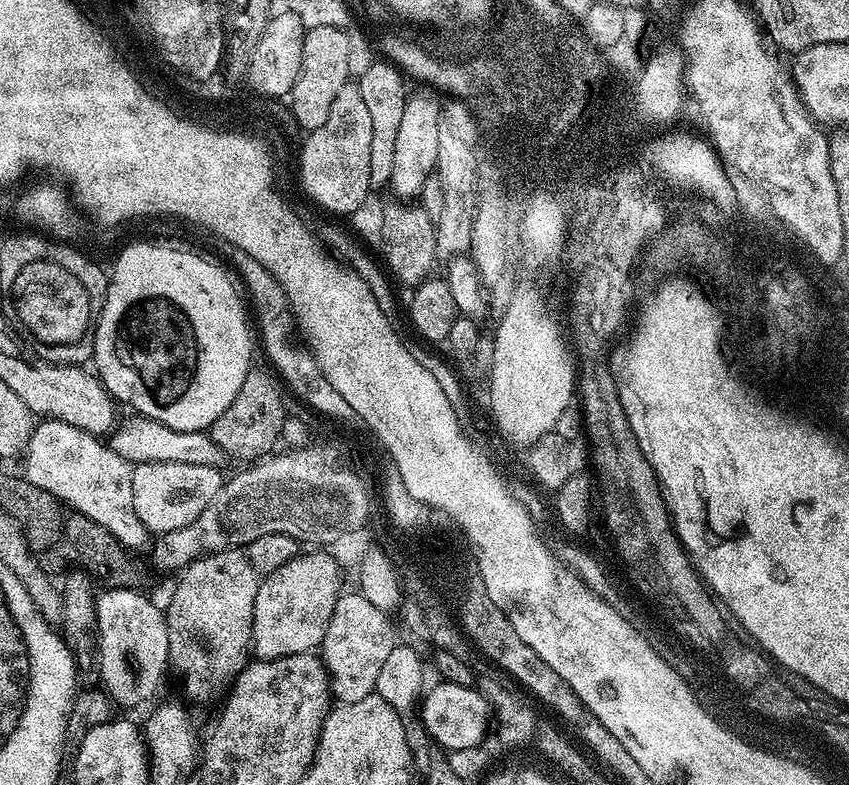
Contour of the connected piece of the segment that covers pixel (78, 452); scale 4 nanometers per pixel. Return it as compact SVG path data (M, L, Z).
M41 419L28 439L28 447L23 453L23 479L29 480L34 486L41 488L67 506L73 513L98 522L98 526L106 526L118 542L122 542L129 550L137 550L150 539L148 527L138 518L134 510L134 486L132 485L133 465L123 460L103 439L91 436L89 432L78 430L61 420Z

